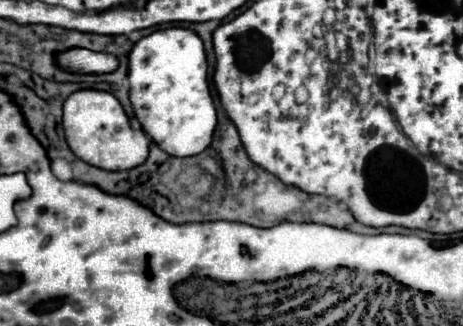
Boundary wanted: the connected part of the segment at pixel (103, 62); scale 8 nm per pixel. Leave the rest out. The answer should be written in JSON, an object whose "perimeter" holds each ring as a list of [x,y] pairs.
{"perimeter":[[[69,50],[69,54],[61,54],[61,66],[69,66],[69,70],[81,70],[85,74],[105,74],[117,68],[117,58],[111,54],[93,54],[91,50]]]}

